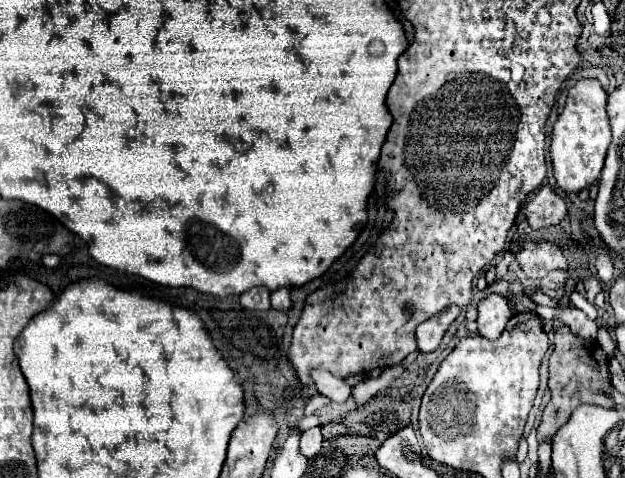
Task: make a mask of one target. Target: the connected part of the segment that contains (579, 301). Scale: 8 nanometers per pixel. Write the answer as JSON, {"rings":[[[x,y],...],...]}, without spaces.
{"rings":[[[576,291],[572,293],[572,305],[578,307],[578,309],[582,309],[592,321],[596,321],[596,317],[598,317],[598,309],[594,309],[594,307],[592,307],[580,293],[576,293]]]}

